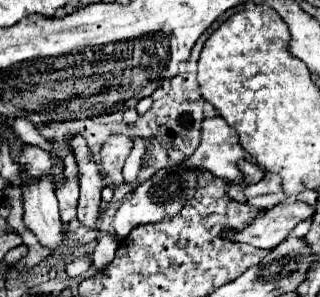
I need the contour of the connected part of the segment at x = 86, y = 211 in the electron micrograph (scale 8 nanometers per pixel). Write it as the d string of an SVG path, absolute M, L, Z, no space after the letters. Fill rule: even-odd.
M77 134L73 136L73 152L77 158L77 166L79 166L79 186L81 186L81 196L79 196L79 214L77 220L81 222L81 226L95 230L97 220L99 220L99 212L101 212L101 190L105 186L95 162L91 160L89 148L85 144L85 140Z

